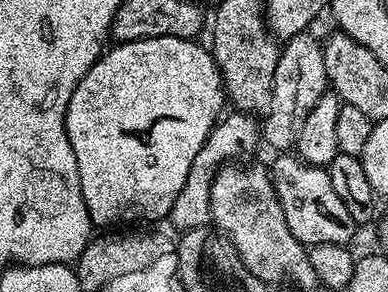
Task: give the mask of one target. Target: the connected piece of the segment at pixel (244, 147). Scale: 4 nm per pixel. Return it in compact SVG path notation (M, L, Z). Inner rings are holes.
M233 110L232 115L225 114L208 134L208 139L198 149L198 157L194 157L194 165L190 165L190 173L182 191L172 206L170 223L177 227L177 232L183 233L190 229L209 226L212 214L210 213L210 189L217 171L221 167L231 164L239 155L252 151L262 139L262 127L257 116L245 115L243 111ZM228 115L228 116L227 116ZM225 117L225 119L224 119Z

